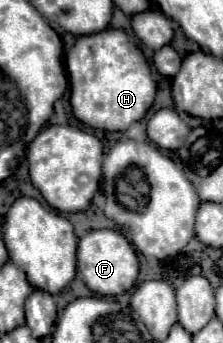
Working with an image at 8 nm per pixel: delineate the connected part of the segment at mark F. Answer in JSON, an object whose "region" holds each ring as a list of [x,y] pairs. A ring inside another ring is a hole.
{"region":[[[113,229],[89,231],[77,247],[77,271],[85,285],[99,295],[121,295],[129,291],[139,275],[139,259],[131,243]]]}

